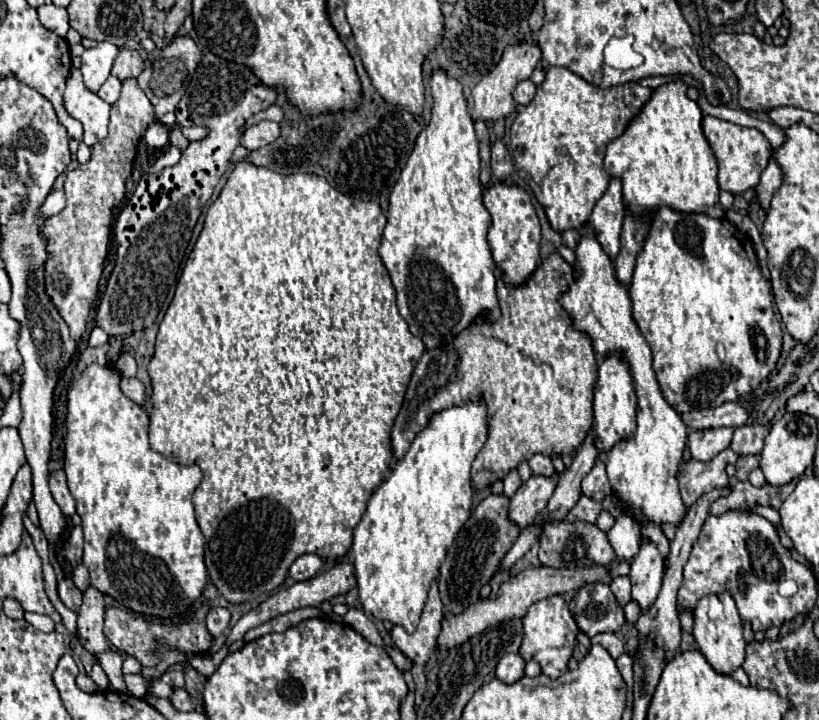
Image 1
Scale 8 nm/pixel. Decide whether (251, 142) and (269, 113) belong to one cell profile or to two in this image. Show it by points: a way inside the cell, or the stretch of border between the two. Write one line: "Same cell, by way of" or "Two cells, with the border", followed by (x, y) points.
Two cells, with the border (242, 135), (250, 126), (254, 126), (254, 124), (258, 124), (262, 120), (280, 123)

